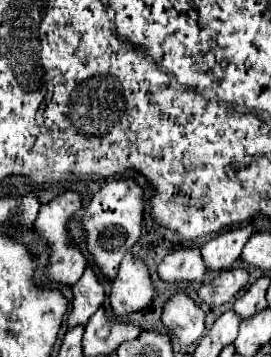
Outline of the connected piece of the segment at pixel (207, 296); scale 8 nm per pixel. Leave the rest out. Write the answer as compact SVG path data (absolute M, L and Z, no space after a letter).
M230 269L212 279L212 283L200 287L198 295L208 307L220 307L226 305L240 289L244 289L246 283L248 283L246 269Z

